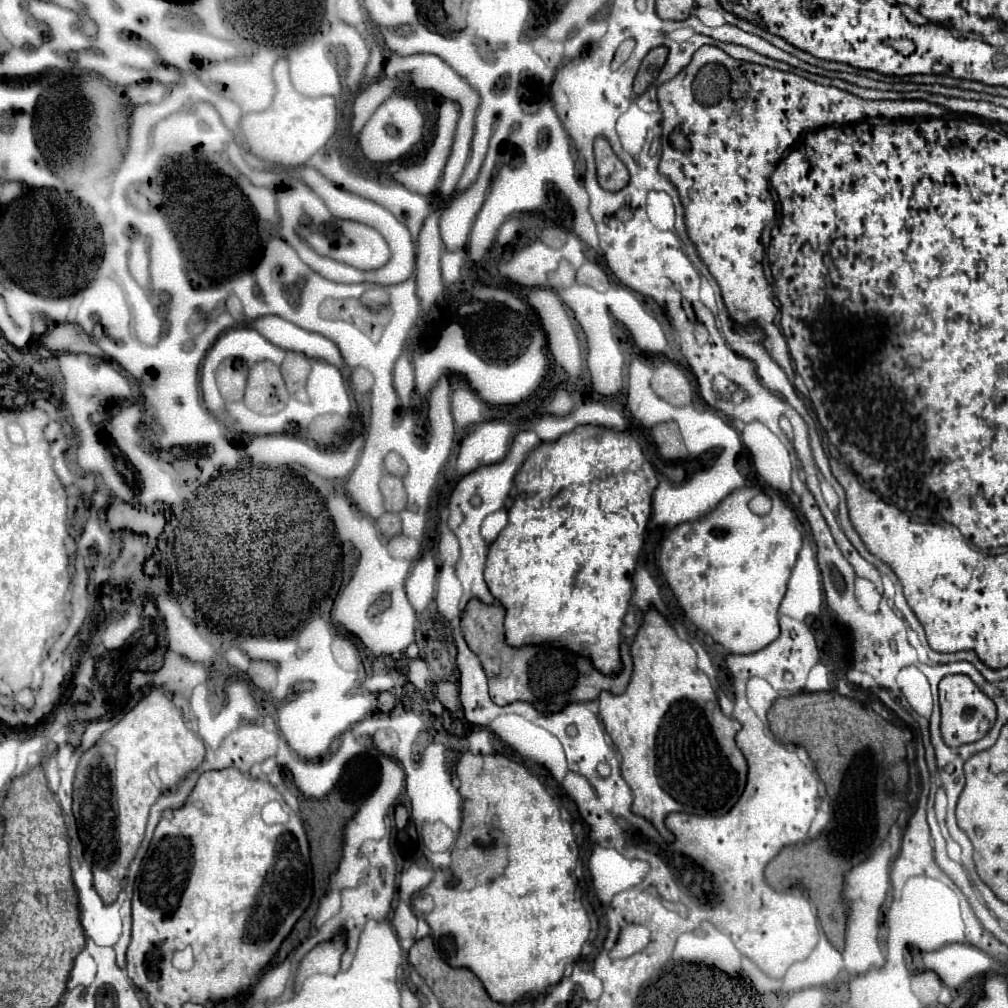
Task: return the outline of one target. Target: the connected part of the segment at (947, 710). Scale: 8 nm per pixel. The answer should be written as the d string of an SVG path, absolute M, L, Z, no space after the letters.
M946 675L940 681L940 711L942 711L942 739L950 747L960 747L982 739L996 721L994 701L982 693L968 675Z

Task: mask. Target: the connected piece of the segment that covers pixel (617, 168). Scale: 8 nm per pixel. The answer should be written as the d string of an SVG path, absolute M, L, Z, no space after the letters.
M598 137L594 141L594 153L596 153L596 167L598 167L598 183L606 191L618 191L628 183L628 169L626 165L616 157L610 143L604 137Z

